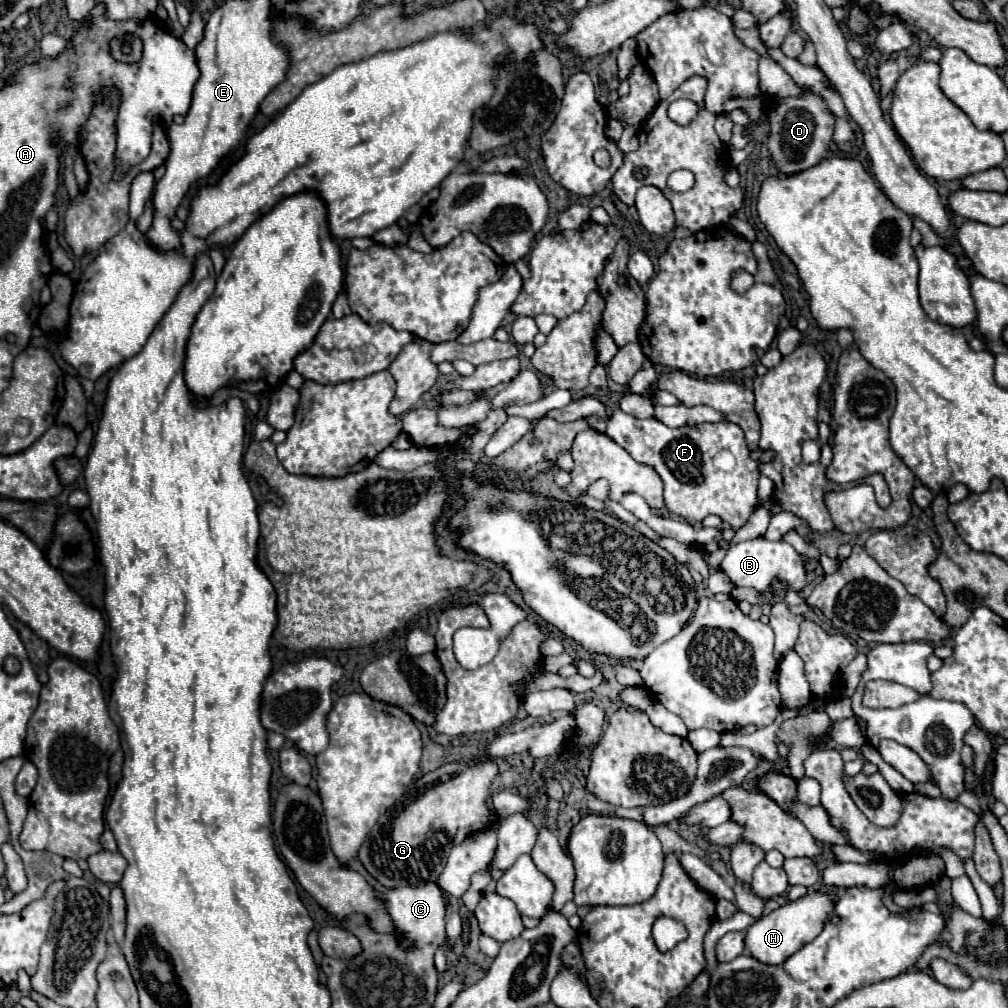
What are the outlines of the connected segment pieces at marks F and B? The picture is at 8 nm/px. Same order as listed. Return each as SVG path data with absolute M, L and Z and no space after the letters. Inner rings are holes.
M616 408L608 420L608 428L606 434L620 444L636 462L644 464L644 466L652 466L658 476L664 482L664 504L666 508L676 514L682 516L688 522L700 522L702 518L706 518L706 514L716 514L722 518L722 522L730 524L732 530L742 528L750 514L758 508L758 464L760 462L768 462L772 458L770 452L764 452L760 456L760 460L752 460L748 454L748 446L746 446L746 438L744 432L738 424L722 420L722 422L714 422L714 424L696 424L696 426L680 426L680 428L670 428L666 424L662 424L656 418L648 418L648 420L640 420L634 416L624 414L620 408Z
M764 536L732 546L726 552L724 560L722 560L722 570L726 572L726 576L736 586L754 588L754 590L758 590L762 594L768 594L768 590L772 592L772 582L774 580L786 584L788 588L792 588L796 592L802 592L804 586L806 586L806 570L804 570L800 554L792 546L788 546L784 540L770 542Z

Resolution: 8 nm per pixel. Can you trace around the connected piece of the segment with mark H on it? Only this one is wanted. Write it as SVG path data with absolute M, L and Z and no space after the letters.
M814 890L794 902L786 902L784 906L770 912L768 916L762 916L748 928L746 950L750 952L750 956L762 960L764 964L782 964L798 948L814 940L824 930L826 922L832 924L838 922L838 916L834 914L834 906L836 906L836 898L822 890Z

